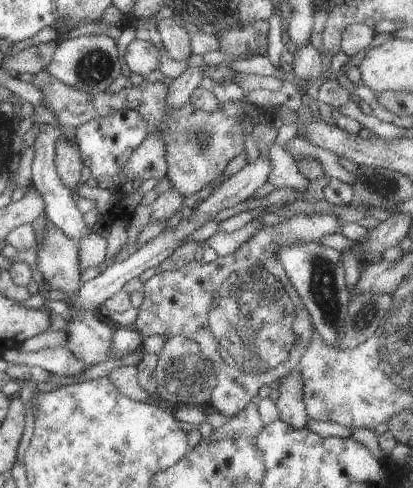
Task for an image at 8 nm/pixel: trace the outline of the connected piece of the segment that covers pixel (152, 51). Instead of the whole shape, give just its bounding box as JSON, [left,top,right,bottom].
[126,39,161,79]

